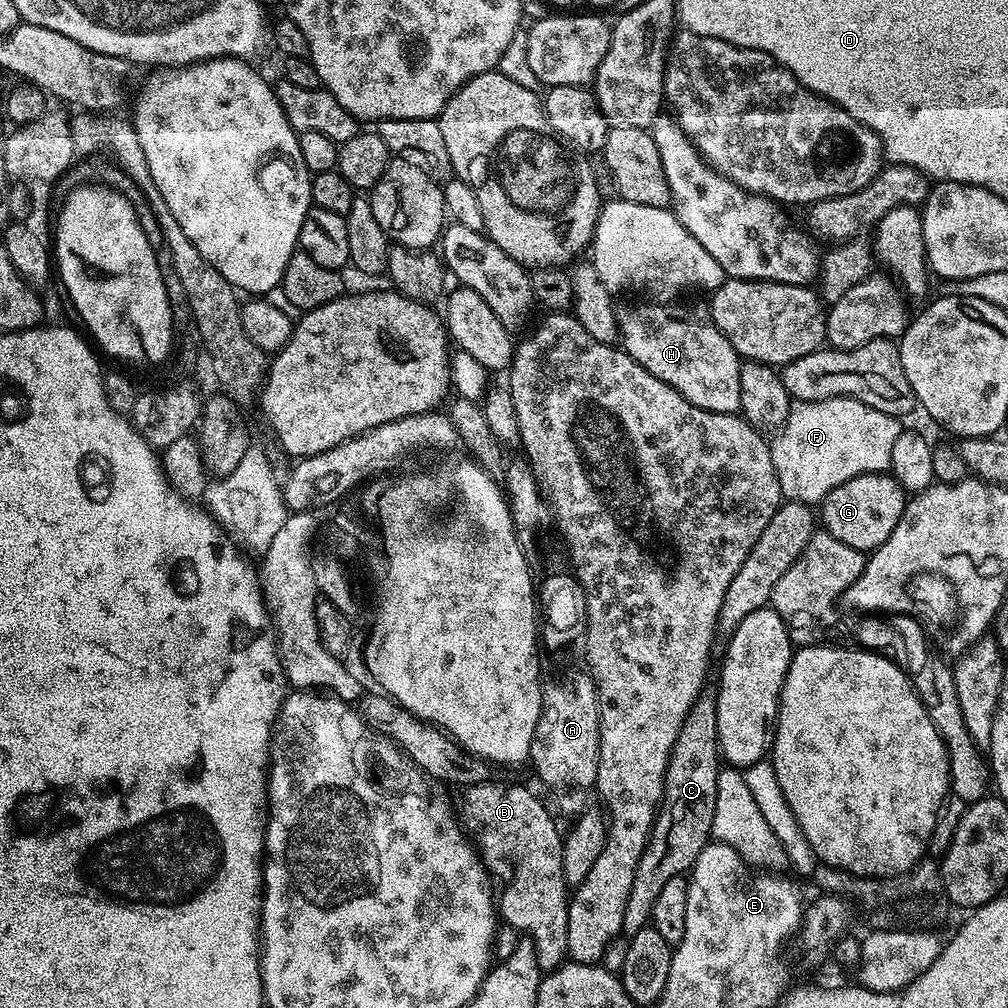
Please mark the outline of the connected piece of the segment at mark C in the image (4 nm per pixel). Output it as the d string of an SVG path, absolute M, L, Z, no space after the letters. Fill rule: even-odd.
M707 690L693 701L668 751L668 765L664 771L664 793L660 797L656 817L648 831L648 841L640 854L634 880L630 882L628 897L622 914L620 932L631 937L652 919L652 907L658 902L662 886L670 878L684 876L691 869L698 854L710 842L714 822L715 787L722 769L720 745L716 743L716 698Z

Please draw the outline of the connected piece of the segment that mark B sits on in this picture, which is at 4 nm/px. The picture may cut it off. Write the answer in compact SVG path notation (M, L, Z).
M473 784L464 796L464 805L460 808L459 819L465 833L474 841L478 855L491 879L501 884L498 888L498 912L508 924L516 928L528 928L527 935L532 938L536 948L536 961L541 970L559 968L565 963L568 943L569 889L566 887L562 852L562 832L556 829L550 813L544 809L544 804L528 788L520 784Z

